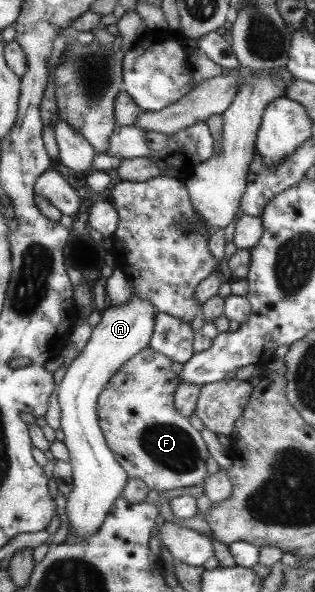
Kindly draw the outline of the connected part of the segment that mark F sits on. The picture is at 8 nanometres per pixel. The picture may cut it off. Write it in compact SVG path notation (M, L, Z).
M146 347L115 371L96 400L97 422L115 461L122 466L128 478L141 479L153 495L172 488L201 485L207 475L205 460L210 456L199 431L175 410L173 392L179 378L171 371L171 363L169 358Z

